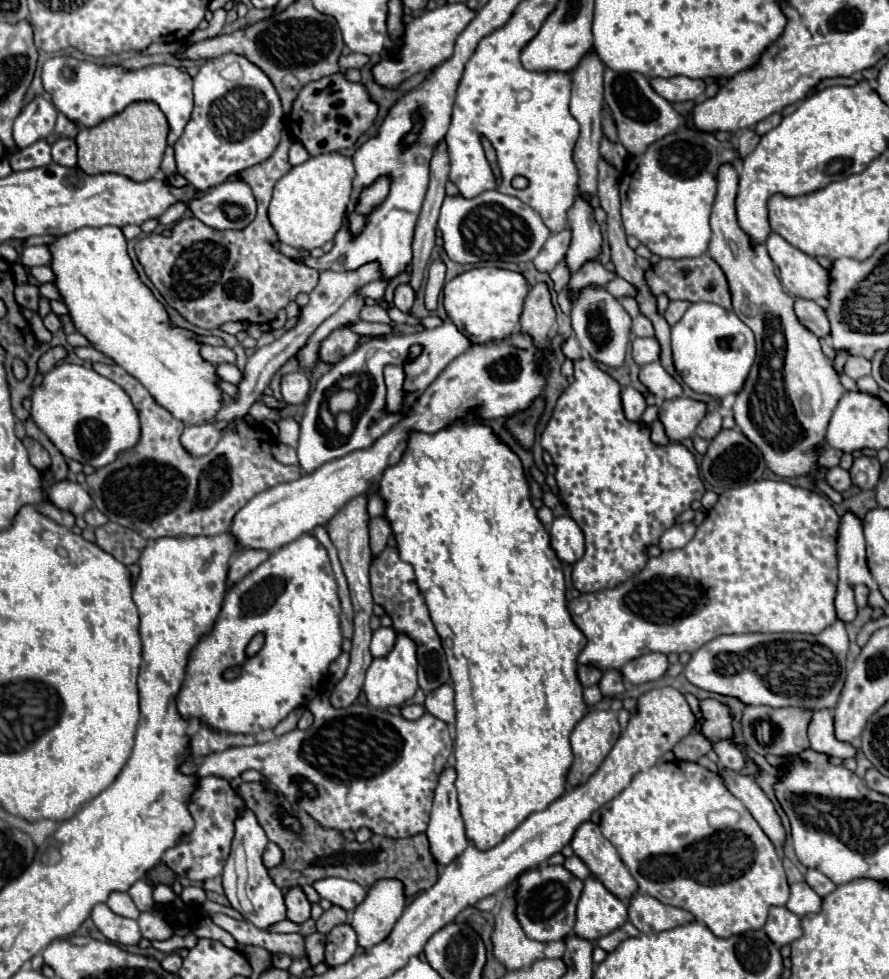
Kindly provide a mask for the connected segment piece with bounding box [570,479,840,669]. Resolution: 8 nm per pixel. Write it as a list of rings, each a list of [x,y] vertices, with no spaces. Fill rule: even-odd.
[[[762,479],[756,483],[746,483],[744,487],[734,487],[732,491],[724,491],[718,497],[718,503],[706,513],[706,519],[696,529],[696,535],[692,537],[692,541],[686,547],[674,549],[674,551],[662,551],[658,557],[650,557],[646,567],[640,573],[636,573],[634,577],[630,577],[628,581],[624,581],[622,585],[618,585],[614,589],[602,589],[596,593],[584,593],[570,603],[572,619],[576,621],[576,625],[580,627],[580,631],[588,639],[586,647],[578,655],[578,663],[592,663],[600,669],[602,667],[604,669],[620,669],[624,663],[628,663],[628,661],[632,661],[648,651],[650,653],[664,653],[664,655],[684,653],[684,651],[694,653],[704,643],[712,641],[718,635],[726,635],[726,633],[782,633],[782,631],[788,631],[788,633],[812,633],[812,635],[816,635],[816,633],[824,631],[824,627],[828,627],[836,621],[834,595],[836,595],[836,581],[838,581],[838,553],[836,553],[838,525],[840,525],[840,517],[826,497],[818,495],[816,491],[794,487],[786,481]],[[582,601],[586,603],[586,611],[576,615],[574,605],[578,605]]]

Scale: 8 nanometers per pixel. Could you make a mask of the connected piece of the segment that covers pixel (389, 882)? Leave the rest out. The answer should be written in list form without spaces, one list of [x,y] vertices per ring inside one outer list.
[[[380,879],[370,889],[366,899],[352,911],[352,929],[358,935],[358,945],[368,949],[384,941],[406,905],[404,883],[400,879]]]

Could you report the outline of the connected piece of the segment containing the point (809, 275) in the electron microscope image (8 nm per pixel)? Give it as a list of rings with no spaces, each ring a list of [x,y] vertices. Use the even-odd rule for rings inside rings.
[[[776,233],[768,237],[766,249],[778,265],[780,281],[790,295],[812,301],[824,301],[828,297],[832,285],[830,273],[814,257],[792,247]]]

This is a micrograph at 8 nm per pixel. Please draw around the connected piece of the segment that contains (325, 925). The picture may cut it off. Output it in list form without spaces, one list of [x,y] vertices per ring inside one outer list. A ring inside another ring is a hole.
[[[330,907],[328,911],[324,911],[324,915],[316,921],[316,929],[320,931],[320,933],[324,933],[324,935],[328,935],[330,933],[330,929],[332,927],[336,927],[336,925],[340,925],[340,923],[346,923],[348,921],[348,913],[342,909],[342,907]]]

